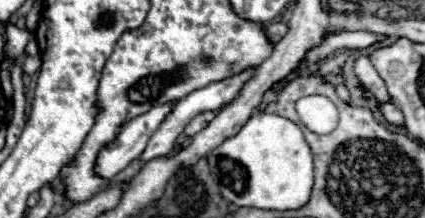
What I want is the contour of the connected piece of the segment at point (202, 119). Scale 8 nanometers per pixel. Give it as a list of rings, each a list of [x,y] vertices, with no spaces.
[[[201,112],[201,114],[197,114],[197,116],[185,126],[183,132],[185,132],[187,136],[193,136],[193,134],[197,134],[201,128],[205,128],[213,118],[215,118],[215,112]]]

